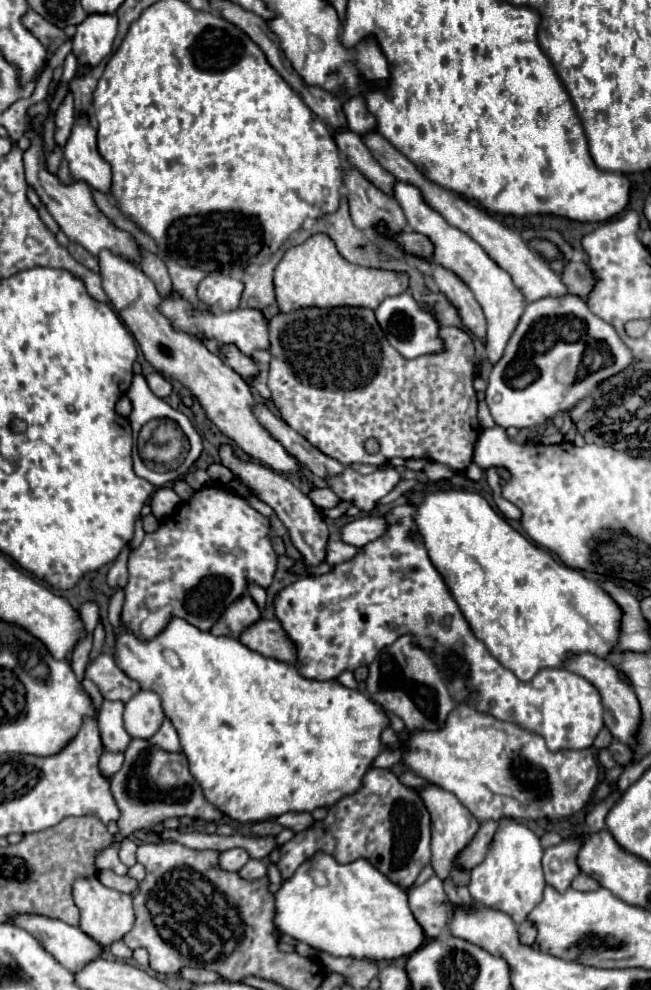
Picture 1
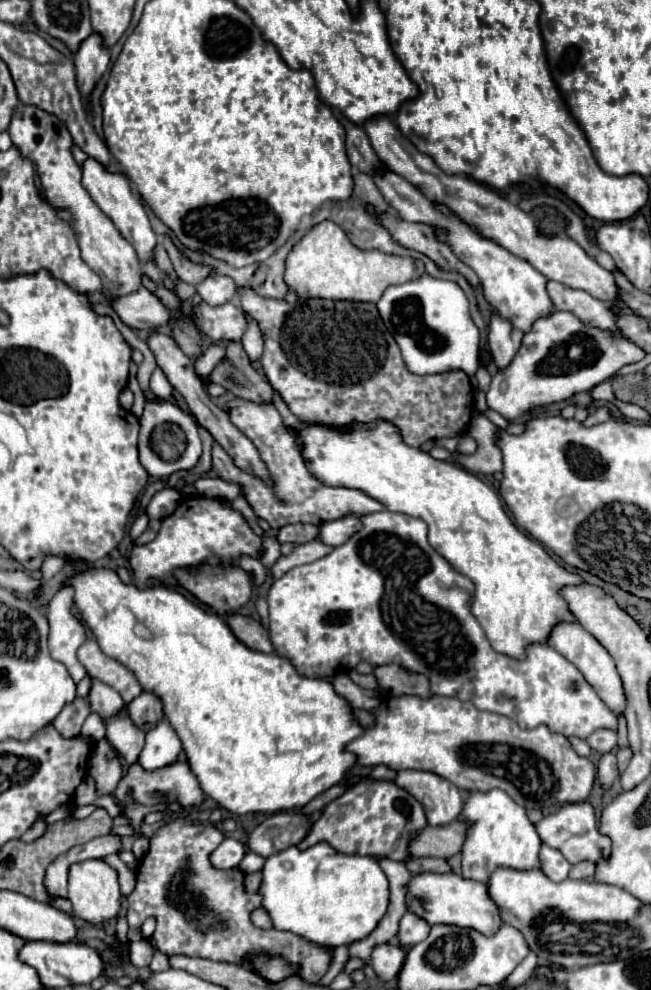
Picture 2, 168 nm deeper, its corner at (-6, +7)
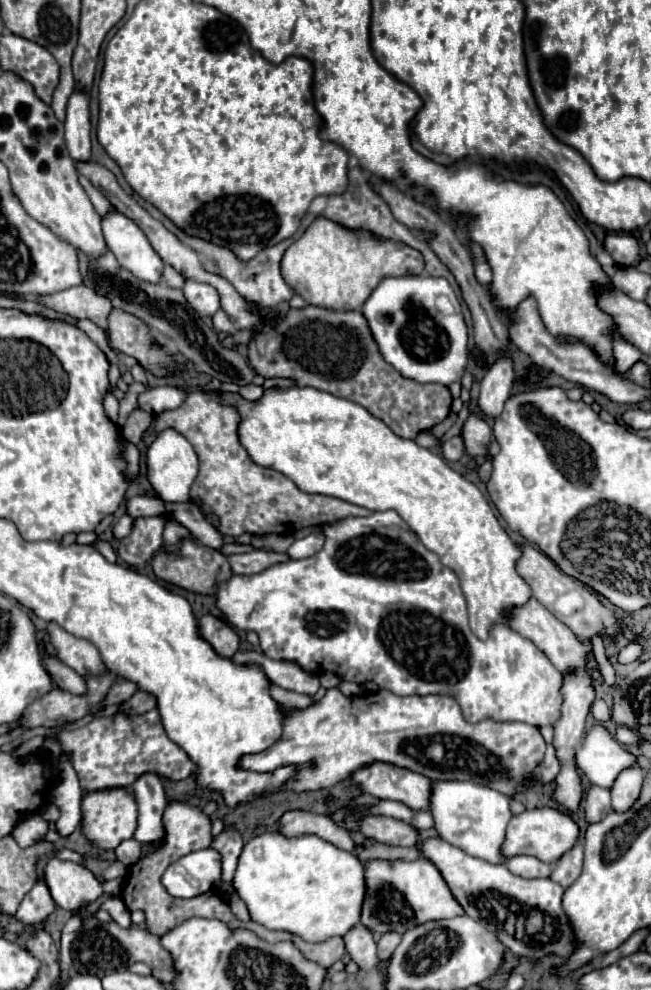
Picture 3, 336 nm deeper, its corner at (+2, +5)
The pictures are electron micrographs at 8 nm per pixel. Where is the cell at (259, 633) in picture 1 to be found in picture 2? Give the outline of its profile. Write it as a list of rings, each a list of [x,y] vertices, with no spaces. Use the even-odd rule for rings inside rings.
[[[228,615],[226,617],[228,627],[232,629],[234,637],[244,643],[252,651],[262,651],[262,653],[274,653],[274,647],[268,639],[268,631],[254,619],[244,617],[244,615]]]

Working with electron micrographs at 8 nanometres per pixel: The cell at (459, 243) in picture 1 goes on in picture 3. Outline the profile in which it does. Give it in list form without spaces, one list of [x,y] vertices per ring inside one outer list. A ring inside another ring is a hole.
[[[500,355],[480,381],[478,407],[484,415],[498,417],[498,413],[502,413],[504,403],[508,401],[512,391],[512,381],[514,381],[514,361],[508,355]]]

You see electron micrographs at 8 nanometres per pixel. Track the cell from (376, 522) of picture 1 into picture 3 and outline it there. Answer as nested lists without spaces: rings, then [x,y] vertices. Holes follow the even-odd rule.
[[[322,531],[310,533],[308,537],[294,541],[292,547],[288,549],[288,555],[290,555],[292,559],[306,559],[306,557],[312,557],[314,553],[318,553],[318,551],[324,547],[324,541],[326,541],[326,535],[324,535]]]

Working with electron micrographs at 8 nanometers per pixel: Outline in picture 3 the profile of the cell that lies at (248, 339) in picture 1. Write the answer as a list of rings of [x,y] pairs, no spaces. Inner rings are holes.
[[[78,285],[62,293],[44,295],[42,303],[58,313],[66,313],[76,319],[90,319],[104,331],[108,329],[108,315],[114,309],[112,301],[106,295],[100,295],[96,293],[96,289],[86,285]]]

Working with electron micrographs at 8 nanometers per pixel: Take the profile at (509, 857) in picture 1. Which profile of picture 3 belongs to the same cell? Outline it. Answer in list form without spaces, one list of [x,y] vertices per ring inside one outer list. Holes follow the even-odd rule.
[[[436,781],[432,785],[430,813],[434,817],[438,835],[450,845],[460,847],[466,853],[490,863],[508,861],[508,857],[502,853],[502,843],[506,837],[508,821],[512,819],[510,797],[494,789],[474,785],[472,781]]]

